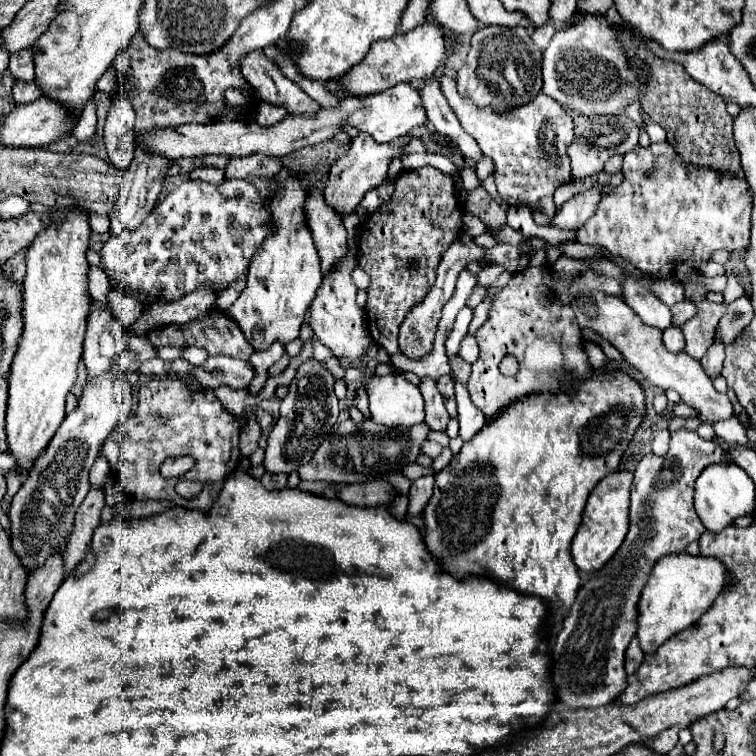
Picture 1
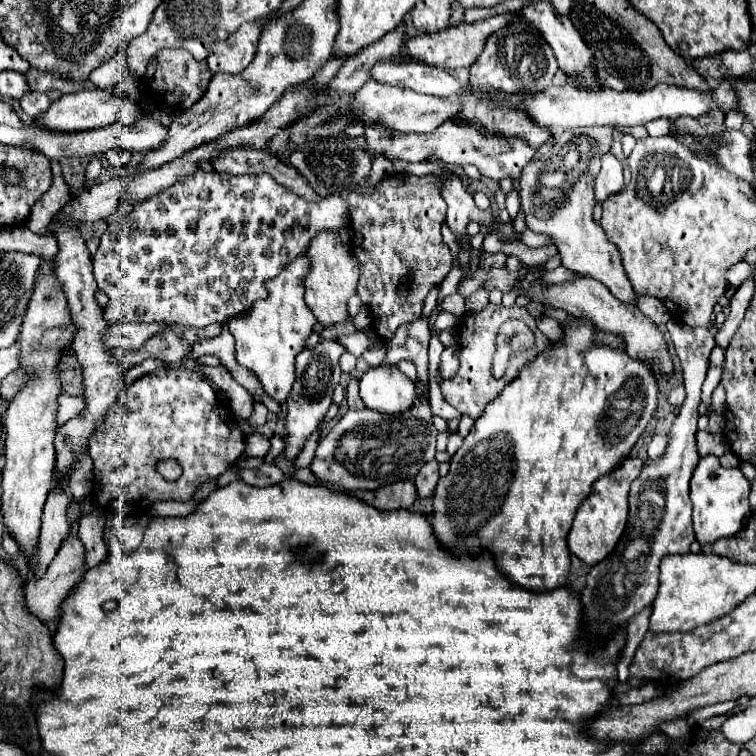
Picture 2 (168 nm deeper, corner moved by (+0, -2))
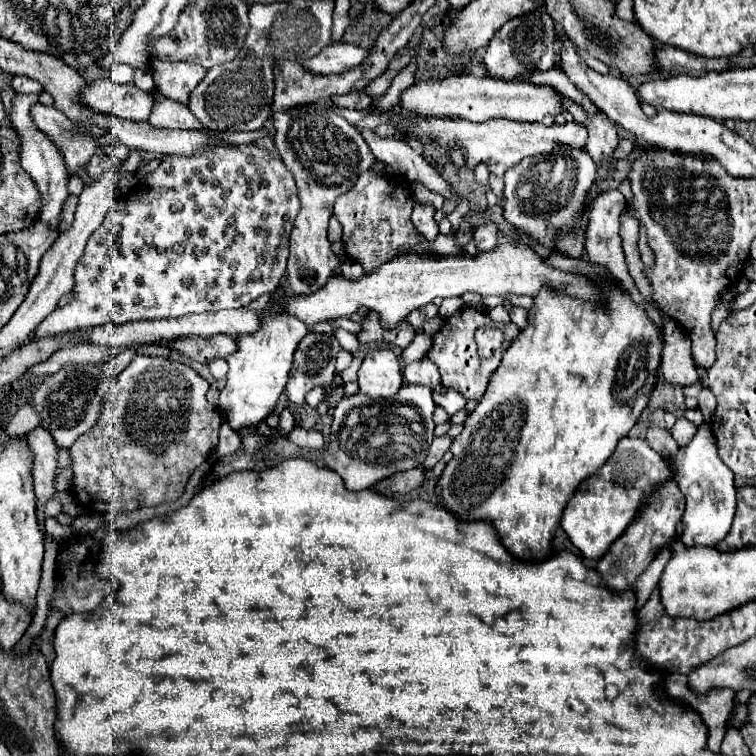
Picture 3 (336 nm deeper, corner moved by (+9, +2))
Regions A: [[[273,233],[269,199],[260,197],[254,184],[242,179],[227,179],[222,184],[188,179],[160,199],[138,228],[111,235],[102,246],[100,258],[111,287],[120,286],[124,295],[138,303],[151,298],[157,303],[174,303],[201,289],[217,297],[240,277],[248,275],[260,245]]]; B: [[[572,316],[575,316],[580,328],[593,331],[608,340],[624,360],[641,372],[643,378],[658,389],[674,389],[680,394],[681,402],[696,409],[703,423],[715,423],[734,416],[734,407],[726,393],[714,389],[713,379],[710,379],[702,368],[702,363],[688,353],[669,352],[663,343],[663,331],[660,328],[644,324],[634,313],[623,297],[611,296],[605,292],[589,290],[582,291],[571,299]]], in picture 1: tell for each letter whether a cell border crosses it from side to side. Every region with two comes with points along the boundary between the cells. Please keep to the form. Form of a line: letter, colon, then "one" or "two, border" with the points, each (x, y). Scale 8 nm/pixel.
A: one
B: one

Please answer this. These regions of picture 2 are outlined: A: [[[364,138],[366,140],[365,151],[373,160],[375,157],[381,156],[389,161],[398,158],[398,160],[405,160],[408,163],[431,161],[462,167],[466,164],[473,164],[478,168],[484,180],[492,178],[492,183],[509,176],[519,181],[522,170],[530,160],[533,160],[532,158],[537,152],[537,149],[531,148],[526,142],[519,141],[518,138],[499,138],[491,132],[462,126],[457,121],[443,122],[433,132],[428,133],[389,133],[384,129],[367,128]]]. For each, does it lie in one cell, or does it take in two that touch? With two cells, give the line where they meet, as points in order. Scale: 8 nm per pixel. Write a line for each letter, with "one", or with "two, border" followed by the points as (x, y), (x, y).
A: one

